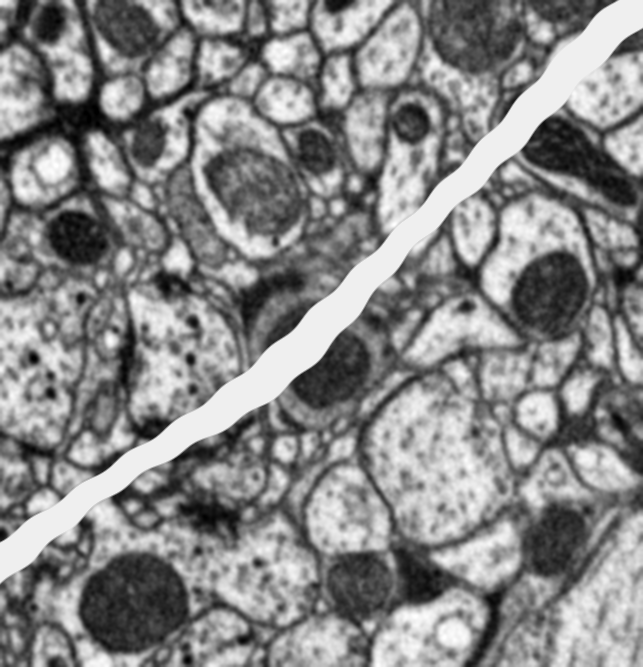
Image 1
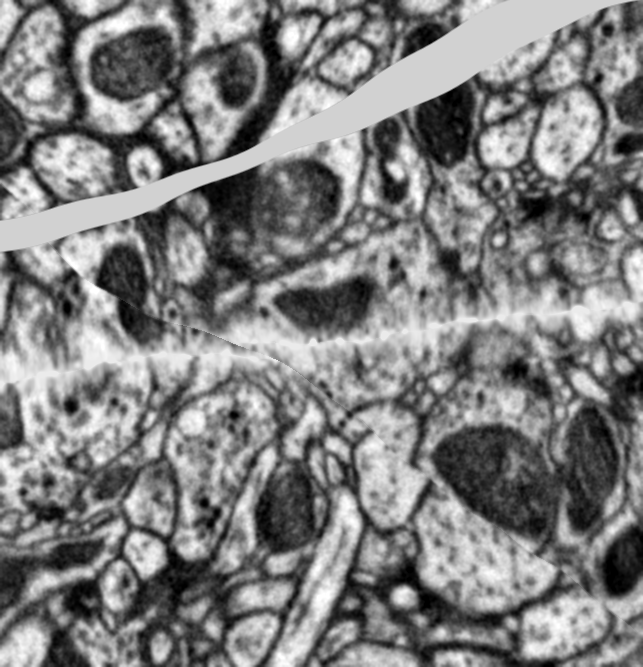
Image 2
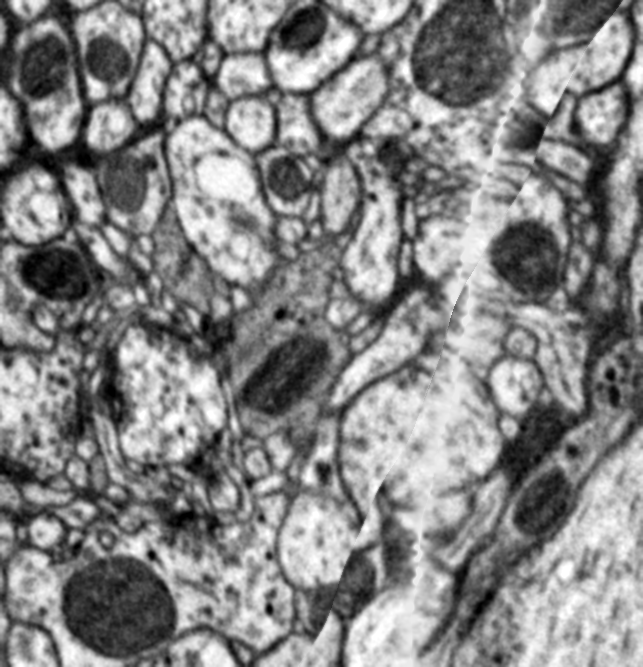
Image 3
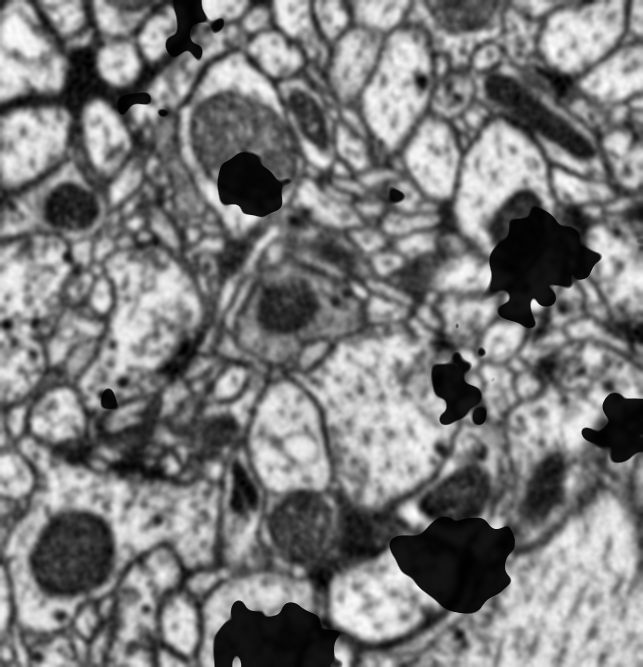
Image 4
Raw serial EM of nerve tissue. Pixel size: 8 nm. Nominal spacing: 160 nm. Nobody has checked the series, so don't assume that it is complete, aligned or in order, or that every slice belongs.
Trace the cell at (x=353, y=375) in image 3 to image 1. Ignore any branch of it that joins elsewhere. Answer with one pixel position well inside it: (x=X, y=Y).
(x=468, y=321)

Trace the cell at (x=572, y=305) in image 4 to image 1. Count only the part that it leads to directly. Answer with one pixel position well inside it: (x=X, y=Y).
(x=600, y=353)

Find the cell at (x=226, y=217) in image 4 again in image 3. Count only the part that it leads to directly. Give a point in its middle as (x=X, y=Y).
(x=219, y=198)

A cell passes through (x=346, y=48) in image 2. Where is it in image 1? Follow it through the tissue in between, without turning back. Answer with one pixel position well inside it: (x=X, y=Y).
(x=285, y=102)

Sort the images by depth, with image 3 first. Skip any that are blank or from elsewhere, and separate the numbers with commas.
3, 1, 4, 2

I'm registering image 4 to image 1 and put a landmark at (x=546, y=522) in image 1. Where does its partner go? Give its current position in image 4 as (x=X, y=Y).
(x=483, y=466)

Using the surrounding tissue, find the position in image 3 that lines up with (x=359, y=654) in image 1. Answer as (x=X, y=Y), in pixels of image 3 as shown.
(x=353, y=649)

